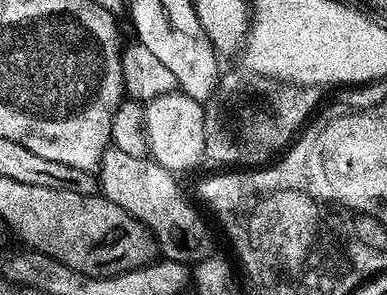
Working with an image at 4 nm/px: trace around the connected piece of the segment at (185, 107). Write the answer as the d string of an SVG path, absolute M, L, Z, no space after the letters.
M174 90L146 100L143 120L150 158L172 173L191 171L205 159L205 113L200 100Z

